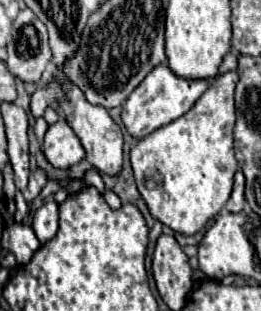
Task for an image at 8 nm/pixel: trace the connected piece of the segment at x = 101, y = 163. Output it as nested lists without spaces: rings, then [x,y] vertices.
[[[57,71],[55,73],[57,79],[63,83],[65,91],[67,91],[67,101],[69,105],[73,107],[75,111],[75,119],[71,123],[75,135],[79,137],[85,153],[87,153],[87,161],[91,167],[95,167],[99,173],[105,173],[105,175],[111,175],[111,177],[117,177],[121,173],[121,167],[123,167],[123,135],[121,135],[121,129],[117,123],[113,123],[113,119],[109,117],[107,109],[103,107],[95,107],[91,103],[87,103],[83,99],[83,93],[77,89],[77,87],[71,87],[65,77]]]

